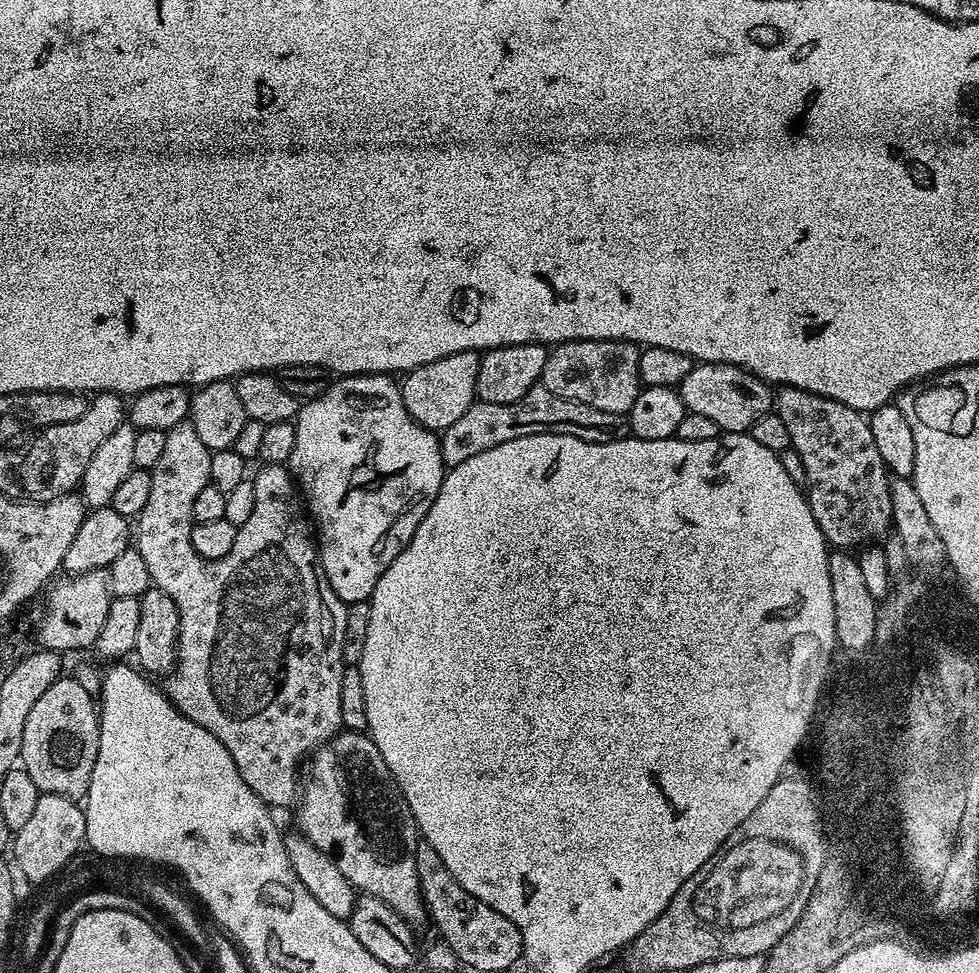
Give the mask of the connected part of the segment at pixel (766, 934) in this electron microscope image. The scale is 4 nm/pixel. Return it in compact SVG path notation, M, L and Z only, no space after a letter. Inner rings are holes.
M778 781L758 804L757 809L738 826L737 830L734 830L734 834L711 856L709 862L704 863L682 884L680 890L684 892L688 884L696 884L696 892L700 892L700 884L704 884L704 880L708 880L708 876L712 876L712 872L716 872L716 868L720 868L720 864L724 864L724 860L728 860L728 856L732 856L732 852L740 848L740 844L750 844L751 840L756 840L756 844L776 844L776 848L788 848L788 852L792 852L792 856L800 860L800 884L796 884L796 892L792 892L792 900L788 900L788 904L784 904L780 912L772 912L772 916L764 916L760 924L748 924L748 928L728 928L724 936L736 936L736 940L744 940L744 944L769 944L772 948L776 944L776 936L785 932L784 928L792 924L794 916L802 908L810 892L810 886L818 874L820 863L826 859L822 852L822 838L820 838L812 798L804 784L800 782L783 784Z

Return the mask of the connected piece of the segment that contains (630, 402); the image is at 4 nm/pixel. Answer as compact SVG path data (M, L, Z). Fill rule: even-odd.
M571 340L557 344L542 366L540 383L550 394L594 406L598 410L626 414L634 406L642 387L641 349L625 340Z

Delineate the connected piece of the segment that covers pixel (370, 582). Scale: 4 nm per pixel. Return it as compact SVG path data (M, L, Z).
M365 374L363 376L341 376L333 379L329 383L327 393L323 396L315 396L313 400L301 403L299 412L296 413L295 425L296 433L294 434L294 454L288 459L287 467L294 470L294 479L298 485L299 491L302 493L303 499L306 501L306 512L314 521L315 531L318 533L318 559L322 570L326 574L326 582L330 582L330 590L334 590L334 594L338 594L338 598L343 600L345 604L357 604L371 597L374 586L378 582L378 578L382 578L382 574L390 566L390 562L394 562L394 558L398 558L398 554L402 554L402 550L408 546L410 538L414 538L414 530L418 530L418 522L422 522L422 518L426 518L426 514L430 510L430 506L434 502L434 498L438 498L438 490L444 481L444 473L446 465L442 458L442 450L440 449L440 436L433 432L431 428L423 428L417 420L413 420L411 414L406 410L406 406L402 402L402 394L400 393L400 384L397 383L391 375L388 374Z

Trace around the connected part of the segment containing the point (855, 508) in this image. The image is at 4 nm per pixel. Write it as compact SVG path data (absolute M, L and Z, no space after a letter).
M787 386L775 389L774 410L778 418L782 418L782 423L790 433L791 448L798 454L798 458L802 458L802 466L808 479L806 485L808 510L814 518L817 529L820 529L829 545L836 550L860 550L883 541L892 526L890 473L882 462L882 454L878 454L874 434L870 434L868 416L850 406L842 406L842 402L837 400Z

